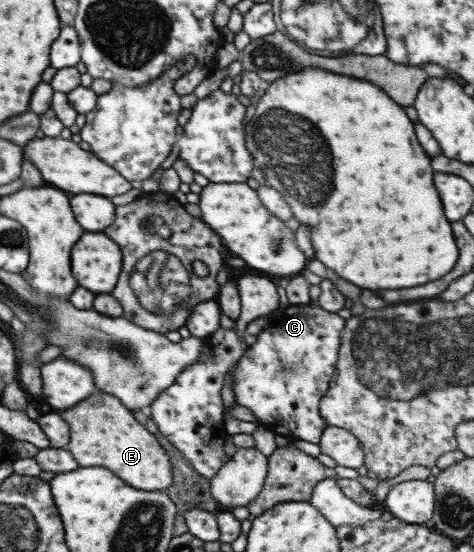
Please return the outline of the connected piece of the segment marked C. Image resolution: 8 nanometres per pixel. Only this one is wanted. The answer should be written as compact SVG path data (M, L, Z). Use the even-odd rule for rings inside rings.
M310 304L292 305L276 310L271 316L269 327L257 335L257 341L236 361L231 384L236 403L251 411L253 417L275 435L319 443L327 426L321 418L319 404L329 389L331 378L334 377L345 324L346 320L338 313L330 313Z

